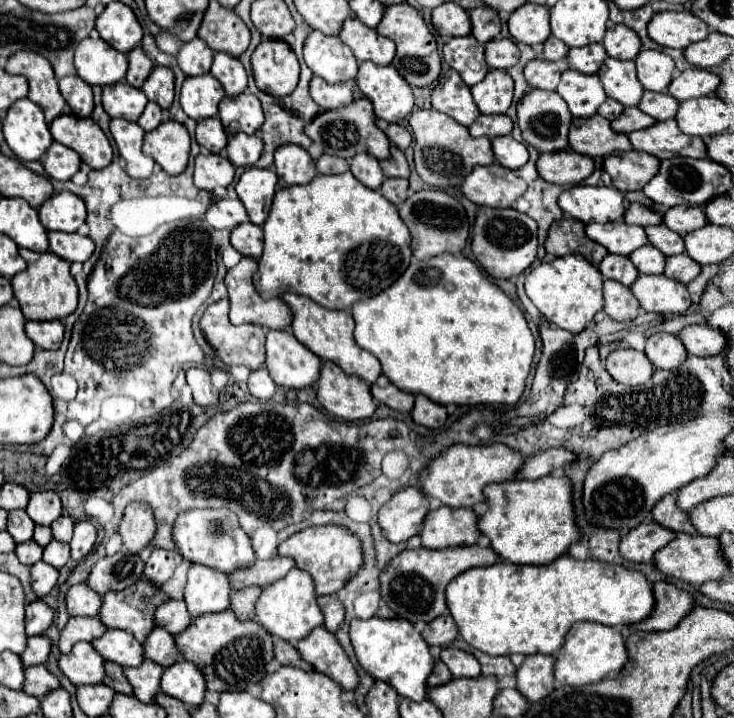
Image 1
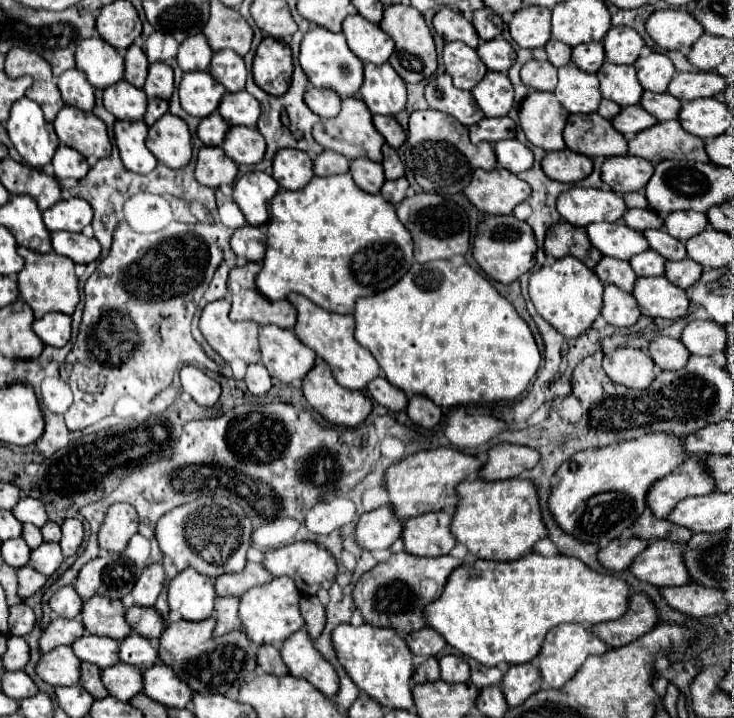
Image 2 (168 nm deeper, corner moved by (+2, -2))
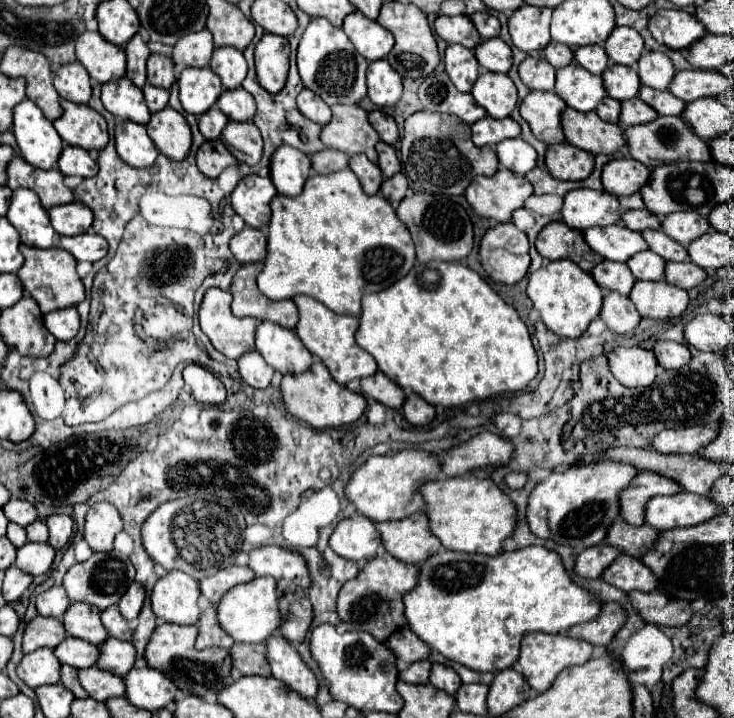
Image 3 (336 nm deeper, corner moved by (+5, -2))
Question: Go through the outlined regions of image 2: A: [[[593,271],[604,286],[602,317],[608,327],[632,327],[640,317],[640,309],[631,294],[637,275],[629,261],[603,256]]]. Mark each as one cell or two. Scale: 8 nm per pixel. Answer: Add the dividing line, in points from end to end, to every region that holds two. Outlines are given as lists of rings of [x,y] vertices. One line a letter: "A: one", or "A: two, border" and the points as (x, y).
A: two, border (603, 284), (611, 283), (630, 293)

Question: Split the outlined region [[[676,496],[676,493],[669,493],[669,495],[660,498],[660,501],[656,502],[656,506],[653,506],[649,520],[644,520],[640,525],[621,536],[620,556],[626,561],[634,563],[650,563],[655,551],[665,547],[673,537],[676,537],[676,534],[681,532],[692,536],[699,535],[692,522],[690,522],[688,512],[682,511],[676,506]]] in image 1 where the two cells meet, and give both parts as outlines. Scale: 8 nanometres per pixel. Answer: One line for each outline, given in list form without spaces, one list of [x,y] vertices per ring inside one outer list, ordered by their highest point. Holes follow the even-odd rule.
[[[676,493],[660,498],[653,506],[650,519],[661,528],[669,529],[669,532],[688,533],[688,535],[699,535],[698,531],[690,522],[688,512],[682,511],[676,506]]]
[[[651,519],[644,520],[621,536],[620,556],[634,563],[650,563],[655,551],[665,547],[676,534],[669,532],[669,529],[661,528]]]

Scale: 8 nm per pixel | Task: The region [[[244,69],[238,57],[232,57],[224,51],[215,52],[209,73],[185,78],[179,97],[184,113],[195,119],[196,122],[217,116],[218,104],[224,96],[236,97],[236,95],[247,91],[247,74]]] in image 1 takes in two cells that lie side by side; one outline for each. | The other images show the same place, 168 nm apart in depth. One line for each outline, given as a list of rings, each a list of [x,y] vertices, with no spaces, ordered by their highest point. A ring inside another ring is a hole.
[[[224,51],[215,52],[211,75],[220,81],[227,97],[236,97],[247,91],[247,74],[238,57],[232,57]]]
[[[211,73],[186,77],[180,91],[184,113],[201,121],[218,114],[218,104],[226,96],[222,84]]]

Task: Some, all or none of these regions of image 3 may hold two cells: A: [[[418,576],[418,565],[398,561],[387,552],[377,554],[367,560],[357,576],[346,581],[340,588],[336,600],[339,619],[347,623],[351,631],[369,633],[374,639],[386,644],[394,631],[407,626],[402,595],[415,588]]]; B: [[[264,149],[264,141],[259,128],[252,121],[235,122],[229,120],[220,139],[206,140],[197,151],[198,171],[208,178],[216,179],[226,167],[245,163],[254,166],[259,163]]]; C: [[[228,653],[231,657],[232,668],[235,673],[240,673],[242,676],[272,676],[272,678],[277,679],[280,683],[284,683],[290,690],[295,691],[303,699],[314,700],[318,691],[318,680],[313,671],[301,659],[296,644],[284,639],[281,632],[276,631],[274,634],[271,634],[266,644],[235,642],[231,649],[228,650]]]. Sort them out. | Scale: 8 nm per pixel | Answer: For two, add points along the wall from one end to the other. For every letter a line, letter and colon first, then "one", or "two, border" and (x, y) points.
A: one
B: two, border (219, 140), (229, 151), (238, 162)
C: two, border (266, 644), (265, 658), (271, 675)

